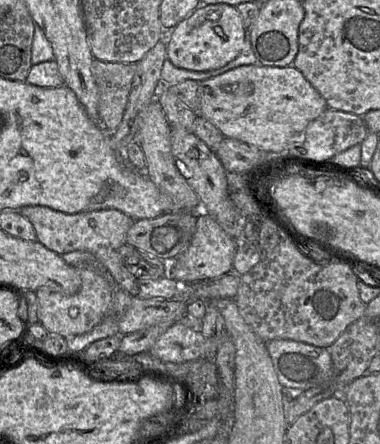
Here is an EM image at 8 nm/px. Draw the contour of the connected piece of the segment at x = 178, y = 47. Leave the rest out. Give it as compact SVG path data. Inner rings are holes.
M200 4L171 32L167 58L178 68L207 72L227 65L241 52L245 40L243 18L228 4Z

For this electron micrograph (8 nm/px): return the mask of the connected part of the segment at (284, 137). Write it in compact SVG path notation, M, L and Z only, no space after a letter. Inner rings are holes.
M243 65L216 77L199 82L200 107L198 115L209 120L223 134L268 152L286 154L286 146L303 132L308 124L328 109L325 99L297 70L288 67Z

